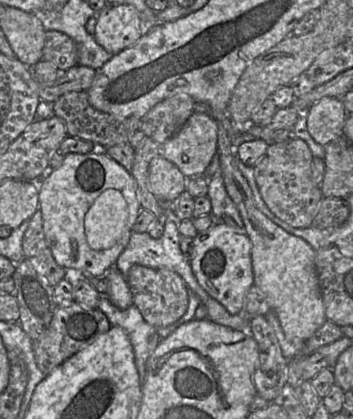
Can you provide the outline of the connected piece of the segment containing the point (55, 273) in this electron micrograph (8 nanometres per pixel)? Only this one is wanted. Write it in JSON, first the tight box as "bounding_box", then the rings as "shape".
{"bounding_box":[22,209,67,287],"shape":[[[39,209],[29,220],[29,226],[23,237],[22,250],[24,258],[30,261],[35,271],[44,276],[52,287],[64,279],[67,269],[58,265],[52,255],[45,239],[42,214]]]}

